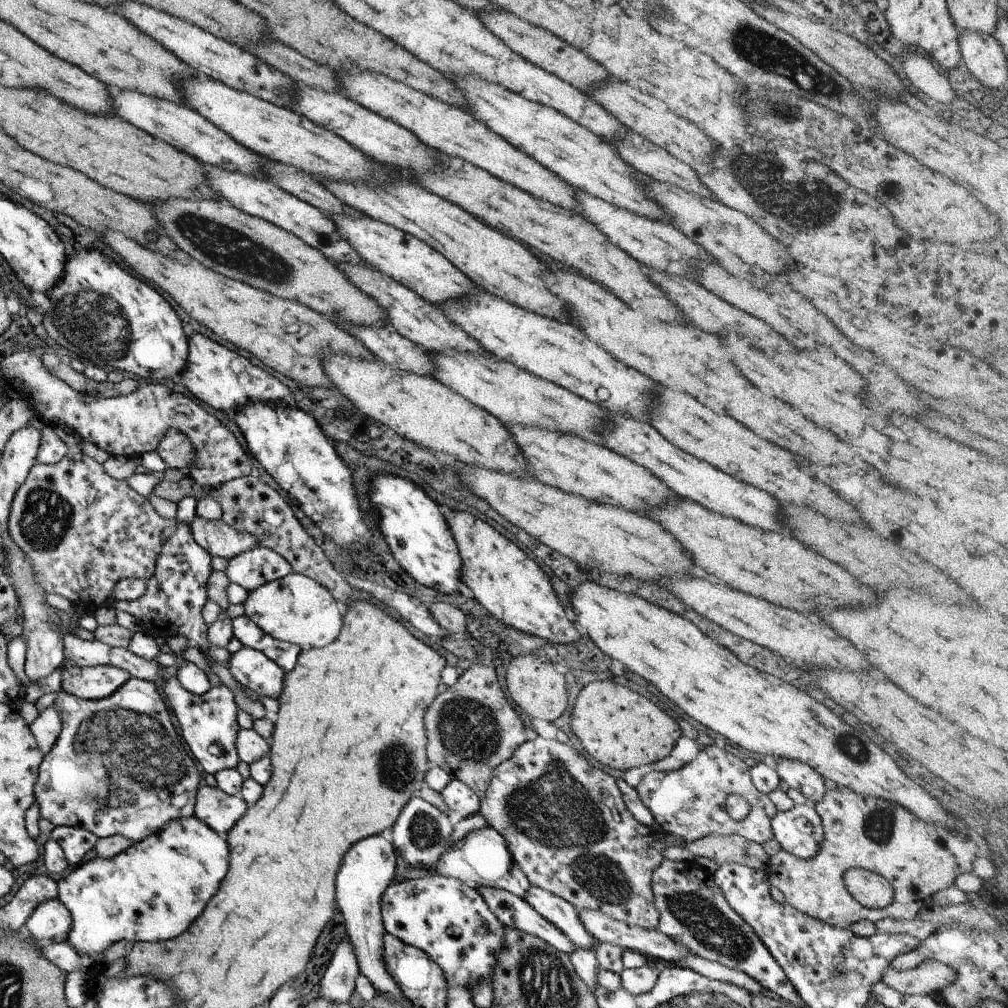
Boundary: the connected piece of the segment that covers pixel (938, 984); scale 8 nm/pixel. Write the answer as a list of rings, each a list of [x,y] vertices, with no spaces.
[[[925,960],[911,970],[895,970],[887,966],[881,980],[902,995],[937,995],[945,986],[955,982],[957,972],[935,960]]]

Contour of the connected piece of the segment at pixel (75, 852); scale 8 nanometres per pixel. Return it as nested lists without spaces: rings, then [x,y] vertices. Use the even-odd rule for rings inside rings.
[[[77,826],[54,827],[47,836],[61,847],[70,868],[81,864],[83,854],[89,852],[97,840],[94,834]]]

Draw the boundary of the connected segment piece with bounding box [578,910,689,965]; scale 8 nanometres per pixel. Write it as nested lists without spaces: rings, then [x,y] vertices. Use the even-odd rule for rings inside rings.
[[[578,910],[579,920],[586,928],[586,931],[594,938],[595,943],[609,943],[620,946],[624,950],[637,951],[644,957],[648,958],[649,962],[671,962],[677,965],[679,960],[683,960],[685,956],[689,956],[689,950],[685,950],[681,944],[673,942],[671,938],[667,938],[661,930],[641,928],[637,925],[628,925],[625,922],[613,920],[601,912],[594,910]]]

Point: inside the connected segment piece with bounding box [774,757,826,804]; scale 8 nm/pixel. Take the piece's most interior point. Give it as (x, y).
(798, 775)

